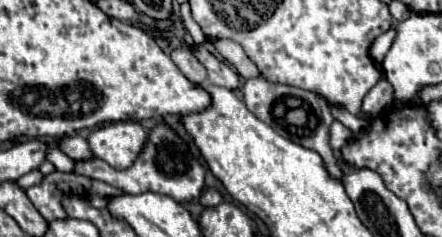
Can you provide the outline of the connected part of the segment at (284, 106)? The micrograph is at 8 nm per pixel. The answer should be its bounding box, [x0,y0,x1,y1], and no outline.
[243,78,341,180]

